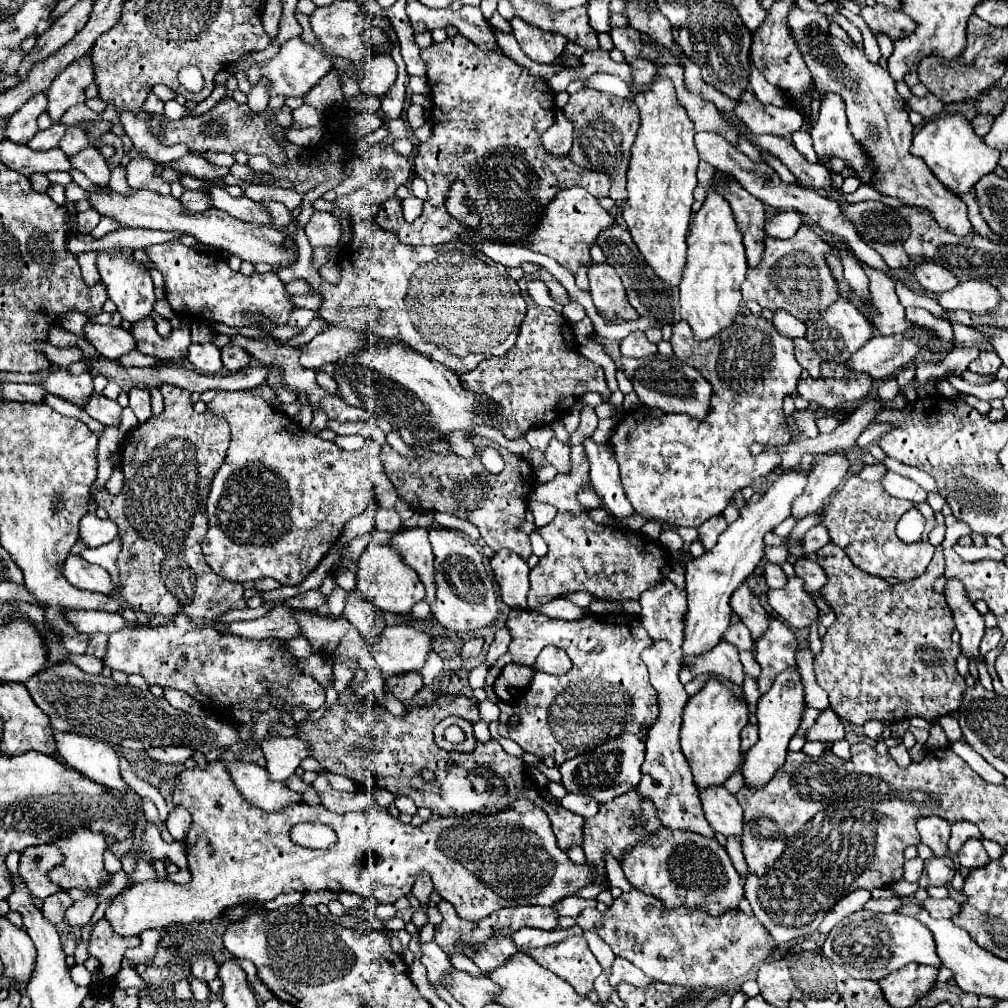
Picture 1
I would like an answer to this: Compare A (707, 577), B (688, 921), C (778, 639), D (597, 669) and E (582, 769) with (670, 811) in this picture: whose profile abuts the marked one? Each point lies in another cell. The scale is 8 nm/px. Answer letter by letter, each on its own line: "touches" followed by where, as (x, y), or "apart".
A: touches (684, 624)
B: apart
C: apart
D: touches (646, 647)
E: touches (643, 760)

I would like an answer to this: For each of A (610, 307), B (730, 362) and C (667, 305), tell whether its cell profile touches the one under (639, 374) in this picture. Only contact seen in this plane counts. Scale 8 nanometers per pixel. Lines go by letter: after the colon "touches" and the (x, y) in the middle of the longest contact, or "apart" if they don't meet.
A: apart
B: touches (684, 413)
C: apart

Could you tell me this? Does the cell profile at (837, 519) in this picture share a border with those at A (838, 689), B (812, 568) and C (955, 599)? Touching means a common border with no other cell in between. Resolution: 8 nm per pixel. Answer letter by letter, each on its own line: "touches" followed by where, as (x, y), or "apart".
A: touches (854, 563)
B: apart
C: apart

